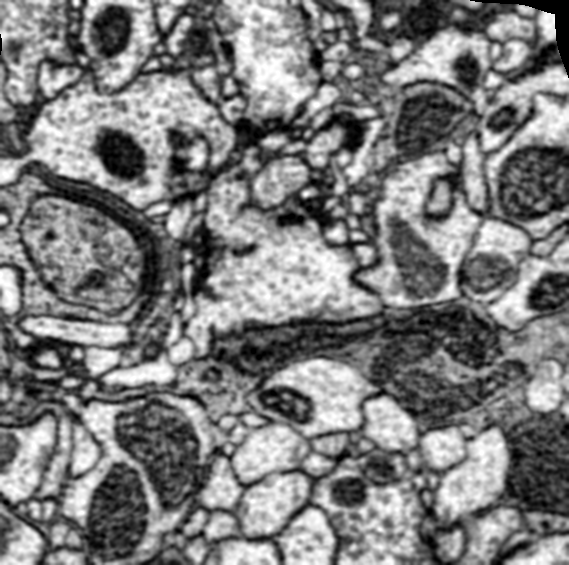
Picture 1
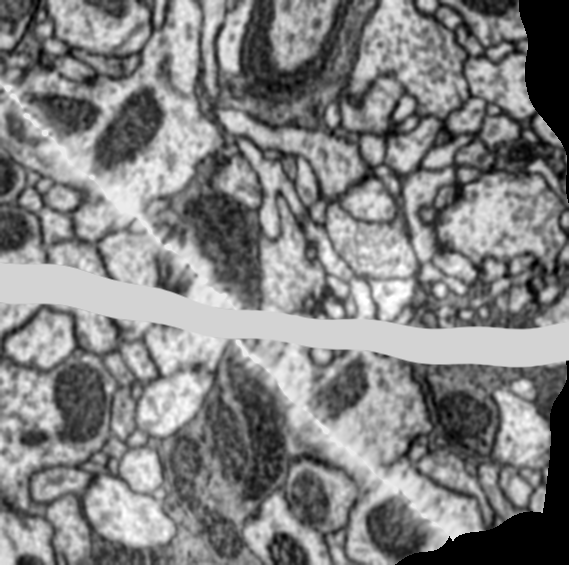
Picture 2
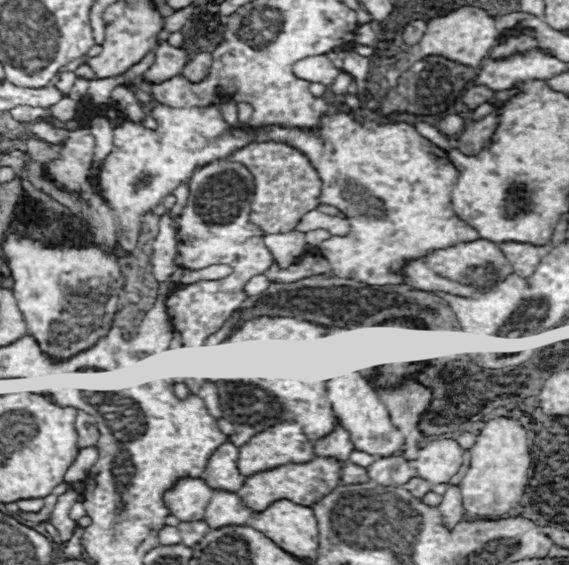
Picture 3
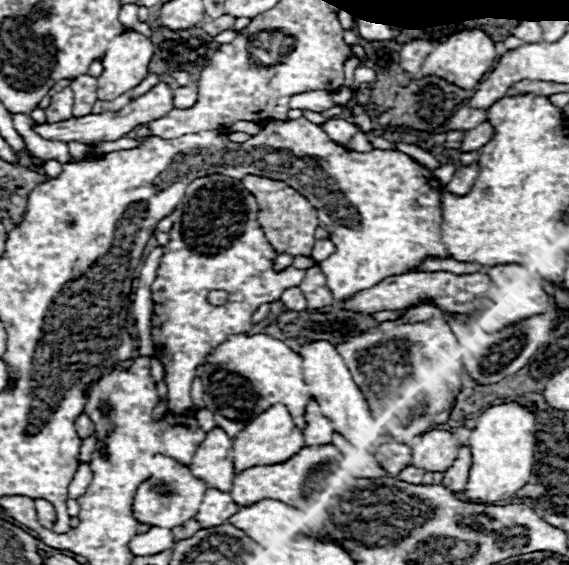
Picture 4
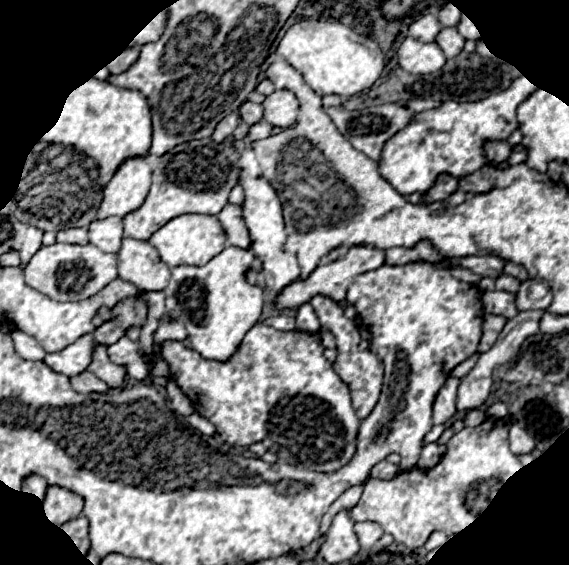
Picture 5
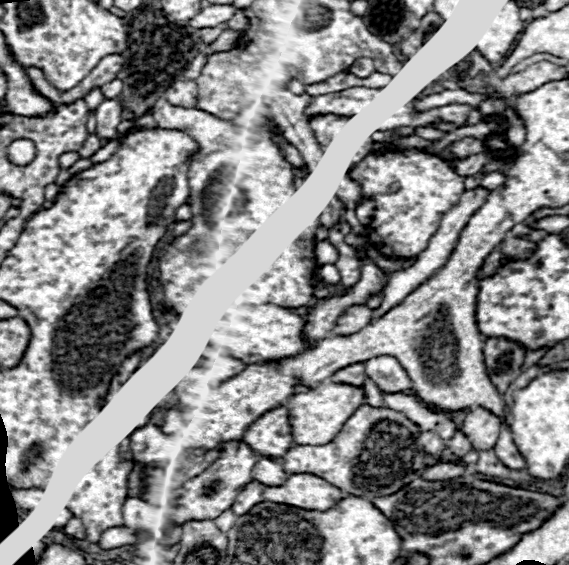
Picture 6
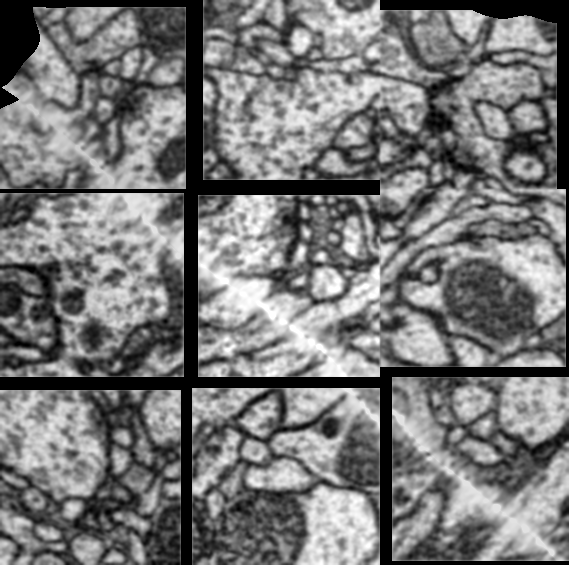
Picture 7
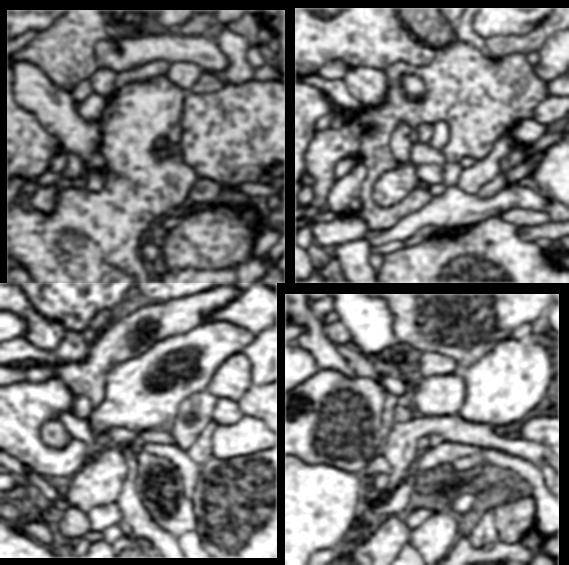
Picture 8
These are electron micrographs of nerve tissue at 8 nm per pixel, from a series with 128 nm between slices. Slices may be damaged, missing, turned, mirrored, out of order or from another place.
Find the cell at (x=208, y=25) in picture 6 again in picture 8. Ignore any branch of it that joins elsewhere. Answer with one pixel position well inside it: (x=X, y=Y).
(x=169, y=15)

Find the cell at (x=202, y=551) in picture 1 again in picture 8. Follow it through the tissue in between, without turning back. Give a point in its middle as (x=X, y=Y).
(x=199, y=453)

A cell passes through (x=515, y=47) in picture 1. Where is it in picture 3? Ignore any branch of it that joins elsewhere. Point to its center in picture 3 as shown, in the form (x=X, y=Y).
(x=501, y=75)

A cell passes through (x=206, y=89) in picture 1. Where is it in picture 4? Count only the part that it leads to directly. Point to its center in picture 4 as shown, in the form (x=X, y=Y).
(x=185, y=97)

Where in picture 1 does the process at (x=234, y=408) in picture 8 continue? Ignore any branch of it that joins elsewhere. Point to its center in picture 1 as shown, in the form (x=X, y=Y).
(x=222, y=525)

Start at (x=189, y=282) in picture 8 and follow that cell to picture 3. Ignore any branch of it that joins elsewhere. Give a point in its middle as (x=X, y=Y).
(x=274, y=388)

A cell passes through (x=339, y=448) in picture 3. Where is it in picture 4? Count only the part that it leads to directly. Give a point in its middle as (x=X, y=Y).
(x=318, y=430)

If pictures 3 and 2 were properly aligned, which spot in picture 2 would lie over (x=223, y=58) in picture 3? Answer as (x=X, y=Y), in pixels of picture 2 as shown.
(x=494, y=169)

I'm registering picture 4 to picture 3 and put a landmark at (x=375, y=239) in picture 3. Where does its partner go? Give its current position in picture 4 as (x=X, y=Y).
(x=369, y=271)

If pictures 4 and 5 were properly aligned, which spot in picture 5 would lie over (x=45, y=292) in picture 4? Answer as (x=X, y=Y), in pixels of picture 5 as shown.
(x=133, y=495)

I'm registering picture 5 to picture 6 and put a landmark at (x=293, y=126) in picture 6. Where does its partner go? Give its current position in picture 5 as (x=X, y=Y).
(x=402, y=425)

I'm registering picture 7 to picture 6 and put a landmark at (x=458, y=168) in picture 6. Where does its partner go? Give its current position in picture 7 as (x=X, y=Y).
(x=435, y=163)

